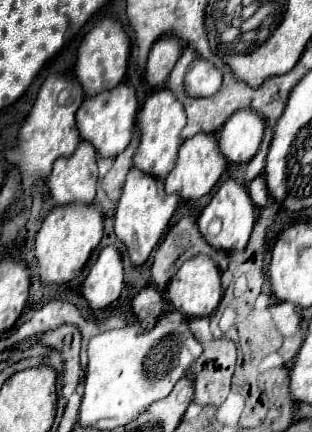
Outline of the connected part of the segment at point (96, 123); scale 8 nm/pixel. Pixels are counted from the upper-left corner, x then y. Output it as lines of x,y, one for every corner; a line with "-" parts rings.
121,82
119,86
111,90
103,90
95,96
87,96
77,110
77,126
81,138
89,140
101,156
109,156
109,158
115,158
131,142
135,120
137,120
137,96
135,96
135,88
127,82

